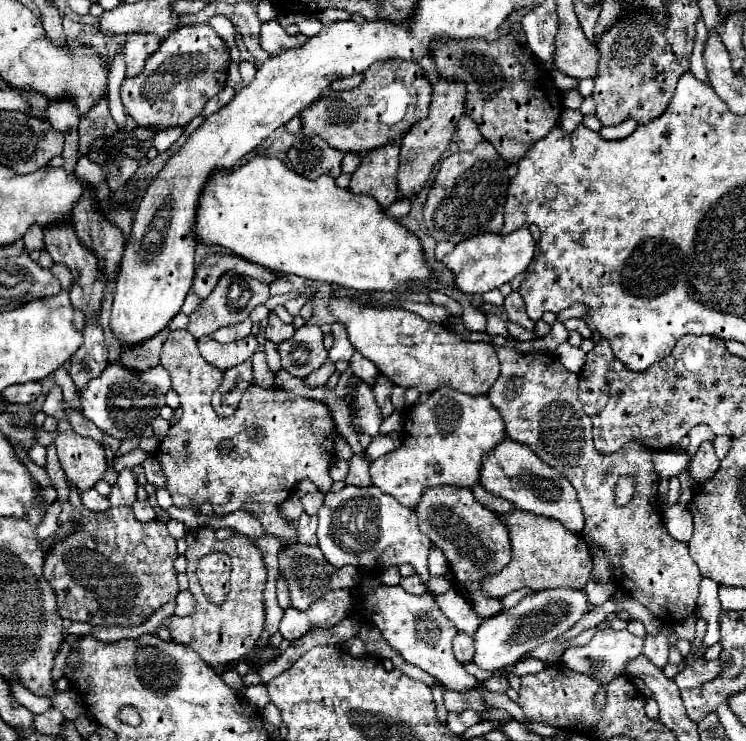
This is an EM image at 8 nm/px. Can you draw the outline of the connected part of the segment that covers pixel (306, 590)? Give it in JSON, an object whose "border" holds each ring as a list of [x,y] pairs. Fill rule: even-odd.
{"border":[[[304,544],[286,546],[284,550],[278,552],[278,568],[284,580],[288,582],[290,602],[296,610],[308,610],[308,606],[316,602],[316,598],[322,598],[332,590],[352,588],[358,584],[358,570],[354,566],[342,566],[342,568],[332,566],[330,562],[326,562],[318,546],[304,546]]]}

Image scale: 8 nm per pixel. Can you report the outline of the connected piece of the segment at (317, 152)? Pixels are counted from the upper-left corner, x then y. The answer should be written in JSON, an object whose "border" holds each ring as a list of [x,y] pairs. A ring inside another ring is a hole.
{"border":[[[320,136],[298,138],[294,146],[288,150],[288,158],[292,162],[294,172],[310,180],[322,174],[330,174],[332,178],[340,176],[342,152],[336,148],[330,148]]]}

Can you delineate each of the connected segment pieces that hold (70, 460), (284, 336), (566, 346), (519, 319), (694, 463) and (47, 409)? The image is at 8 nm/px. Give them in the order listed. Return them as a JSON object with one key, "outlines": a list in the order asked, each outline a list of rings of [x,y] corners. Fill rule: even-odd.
{"outlines":[[[[66,430],[58,432],[54,444],[62,470],[80,490],[88,490],[104,478],[108,470],[106,452],[94,438],[82,438],[74,430]]],[[[276,312],[270,314],[268,318],[268,328],[266,328],[266,338],[272,340],[274,344],[280,344],[282,340],[290,340],[296,334],[296,326],[294,324],[286,324],[282,322]]],[[[570,342],[558,344],[556,356],[558,356],[558,360],[560,360],[568,370],[572,370],[572,372],[580,372],[580,368],[582,368],[584,362],[586,362],[586,354],[584,354],[580,348],[572,346]]],[[[510,292],[510,296],[504,298],[504,310],[506,310],[506,316],[510,322],[516,322],[522,328],[534,332],[534,322],[528,318],[528,314],[524,310],[524,300],[520,298],[518,292]]],[[[704,440],[700,444],[700,448],[696,450],[696,454],[692,454],[690,474],[696,482],[704,482],[714,476],[714,472],[718,470],[718,464],[720,464],[720,460],[714,452],[714,444],[710,440]]],[[[55,385],[52,392],[48,394],[48,398],[46,399],[46,403],[42,410],[46,415],[54,416],[57,420],[64,420],[66,414],[62,402],[63,392],[59,386]]]]}

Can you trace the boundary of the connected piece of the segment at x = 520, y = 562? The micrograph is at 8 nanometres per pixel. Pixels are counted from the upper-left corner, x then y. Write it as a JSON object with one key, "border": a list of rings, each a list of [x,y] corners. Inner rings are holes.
{"border":[[[524,510],[498,514],[498,518],[506,524],[510,532],[512,560],[504,570],[480,582],[484,594],[492,598],[504,598],[506,594],[520,588],[530,588],[534,592],[546,588],[572,588],[572,590],[584,588],[592,570],[592,556],[588,552],[588,546],[584,546],[584,540],[578,534],[572,534],[568,528],[562,526],[562,522],[556,522],[554,518],[528,514]]]}

